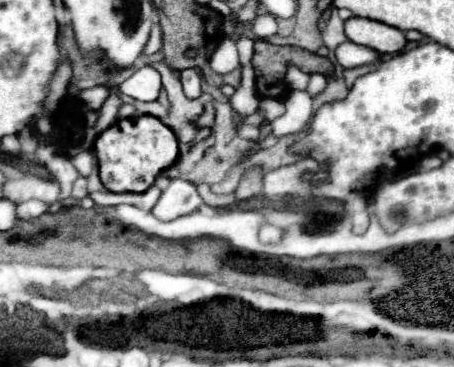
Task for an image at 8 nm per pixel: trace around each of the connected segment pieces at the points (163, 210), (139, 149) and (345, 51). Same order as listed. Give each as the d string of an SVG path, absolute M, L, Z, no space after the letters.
M174 178L170 180L170 186L162 192L152 212L156 218L170 222L180 216L192 214L194 210L198 210L198 206L202 206L202 198L196 190L196 184L182 178Z
M136 116L118 120L106 128L94 142L100 166L100 180L110 192L146 192L156 176L170 168L178 158L178 140L174 132L156 116Z
M344 42L336 48L336 62L342 64L344 68L356 68L356 66L364 66L364 64L374 64L380 60L380 52L368 48L368 46L360 46L354 42Z

